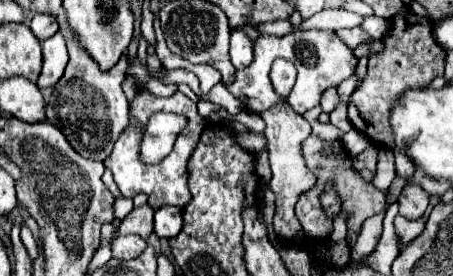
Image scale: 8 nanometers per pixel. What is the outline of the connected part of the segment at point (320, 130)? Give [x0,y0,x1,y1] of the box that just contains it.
[308,106,342,142]

